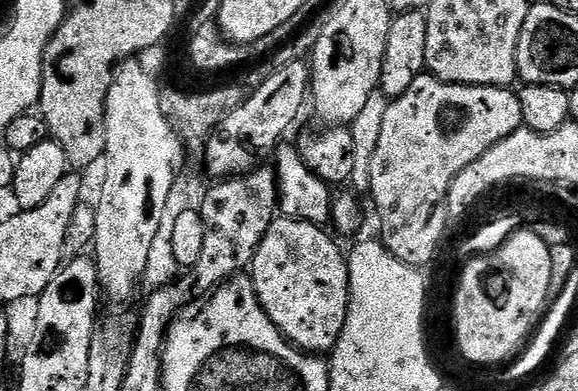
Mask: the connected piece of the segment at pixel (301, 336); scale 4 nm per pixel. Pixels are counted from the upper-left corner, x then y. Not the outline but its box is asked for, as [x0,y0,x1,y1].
[252,218,350,354]

